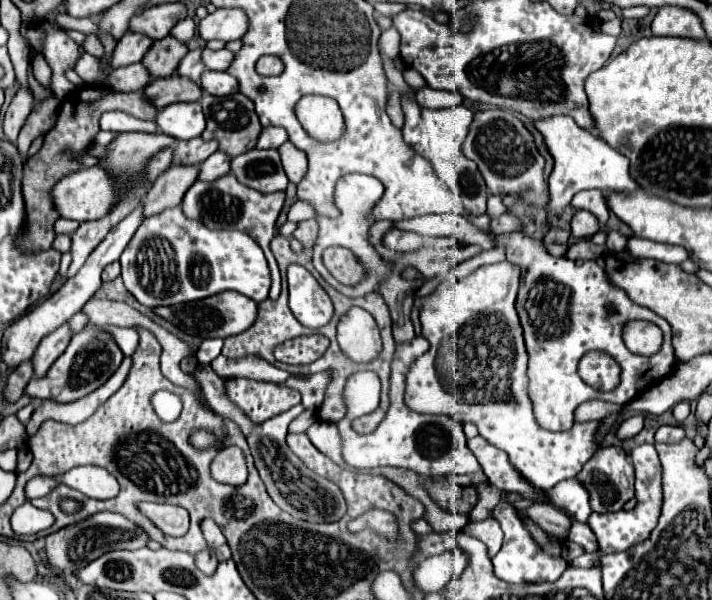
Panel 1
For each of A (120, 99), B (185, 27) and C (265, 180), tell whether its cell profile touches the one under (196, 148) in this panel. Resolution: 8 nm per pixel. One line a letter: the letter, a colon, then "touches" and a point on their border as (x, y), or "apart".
A: apart
B: apart
C: apart

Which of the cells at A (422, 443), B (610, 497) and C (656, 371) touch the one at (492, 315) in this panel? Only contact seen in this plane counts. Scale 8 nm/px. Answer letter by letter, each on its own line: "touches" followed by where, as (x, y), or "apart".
A: touches (403, 390)
B: touches (586, 462)
C: touches (527, 356)

